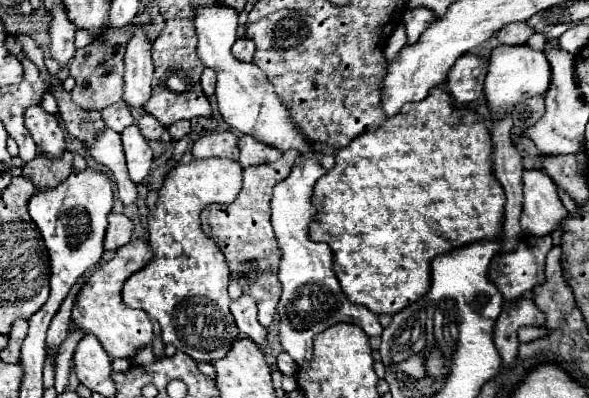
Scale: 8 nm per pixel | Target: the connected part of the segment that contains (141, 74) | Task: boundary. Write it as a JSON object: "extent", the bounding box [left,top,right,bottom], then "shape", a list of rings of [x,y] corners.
{"extent":[123,28,153,110],"shape":[[[141,28],[131,36],[125,52],[125,94],[123,100],[135,110],[143,110],[145,102],[151,98],[153,82],[153,60],[151,44]]]}

